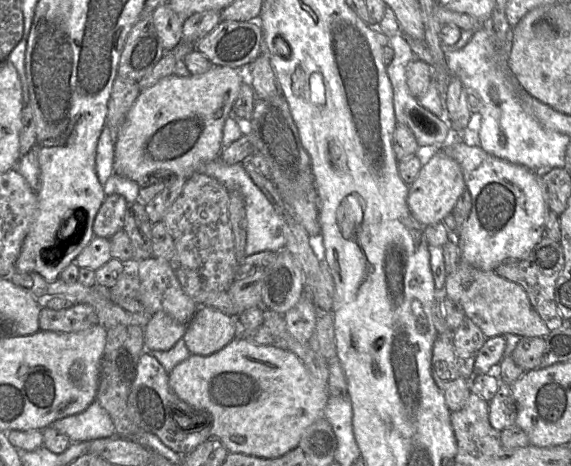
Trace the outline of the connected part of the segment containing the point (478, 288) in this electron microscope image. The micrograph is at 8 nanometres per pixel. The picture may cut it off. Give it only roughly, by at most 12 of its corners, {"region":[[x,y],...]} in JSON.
{"region":[[451,233],[445,294],[487,339],[550,331],[519,284],[469,264]]}

